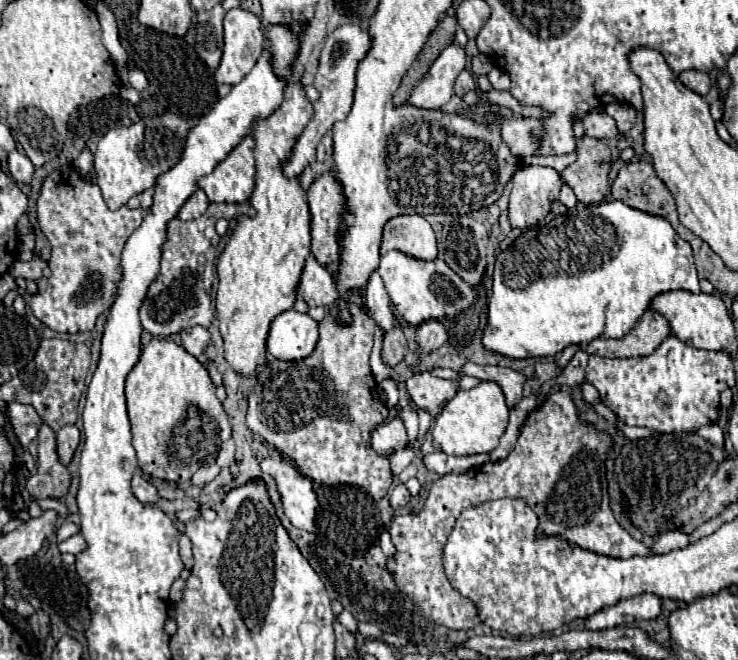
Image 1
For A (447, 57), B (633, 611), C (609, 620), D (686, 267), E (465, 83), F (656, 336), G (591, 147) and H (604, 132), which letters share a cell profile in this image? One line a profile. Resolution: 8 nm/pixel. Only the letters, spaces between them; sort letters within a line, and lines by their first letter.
A
B C
D
E
F
G
H

